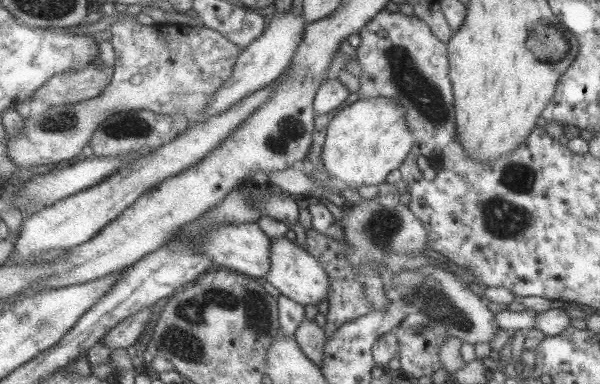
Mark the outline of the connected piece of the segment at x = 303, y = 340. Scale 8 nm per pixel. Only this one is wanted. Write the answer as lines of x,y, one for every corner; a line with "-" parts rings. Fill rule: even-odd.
304,318
301,324
298,324
293,337
301,352
319,367
323,360
324,344
326,343
324,329
317,326
315,321

